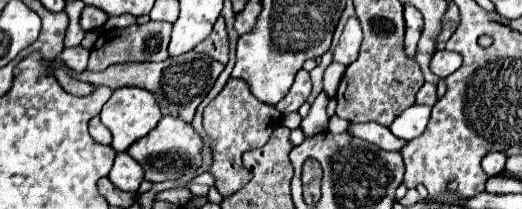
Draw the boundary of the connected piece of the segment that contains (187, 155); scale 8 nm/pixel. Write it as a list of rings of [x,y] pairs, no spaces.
[[[162,117],[160,123],[144,139],[132,143],[128,153],[144,167],[146,181],[160,183],[160,181],[174,181],[188,173],[194,173],[202,165],[202,147],[204,141],[192,129],[190,123],[182,121],[180,117]]]

